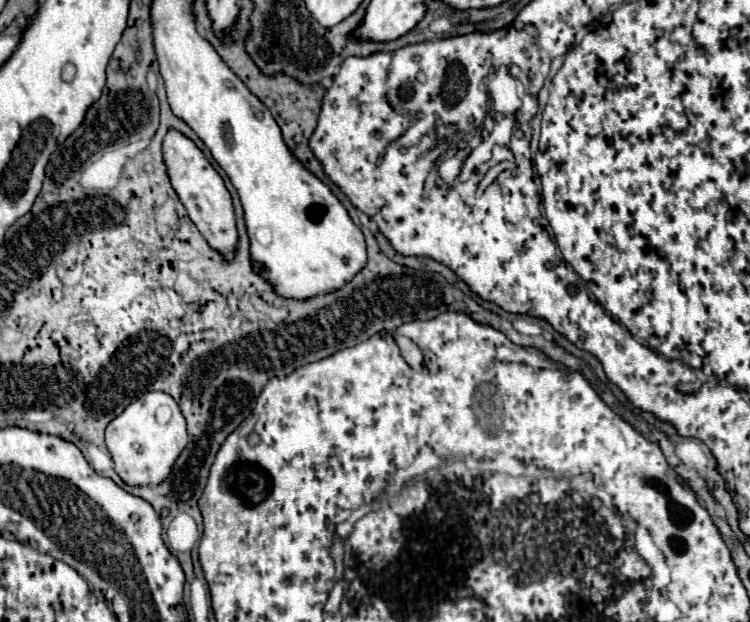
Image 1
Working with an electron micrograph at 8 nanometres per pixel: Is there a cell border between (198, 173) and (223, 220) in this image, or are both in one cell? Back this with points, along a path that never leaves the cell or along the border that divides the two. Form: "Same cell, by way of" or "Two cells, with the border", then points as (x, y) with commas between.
Same cell, by way of (207, 209)

